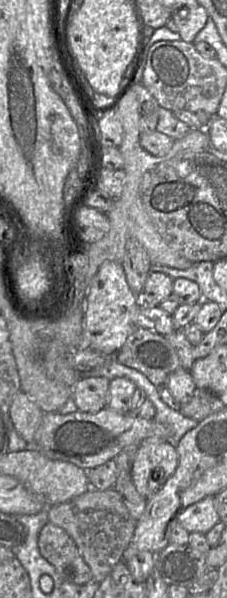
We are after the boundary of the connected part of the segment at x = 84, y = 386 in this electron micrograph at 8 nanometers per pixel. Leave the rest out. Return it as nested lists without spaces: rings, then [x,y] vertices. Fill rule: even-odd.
[[[104,377],[80,378],[76,383],[72,399],[77,409],[85,413],[97,413],[106,407],[110,381]]]

